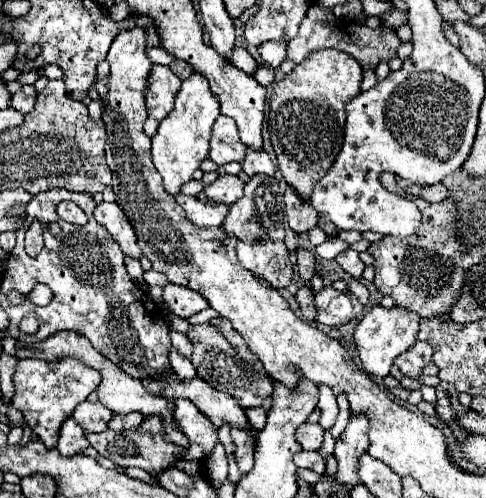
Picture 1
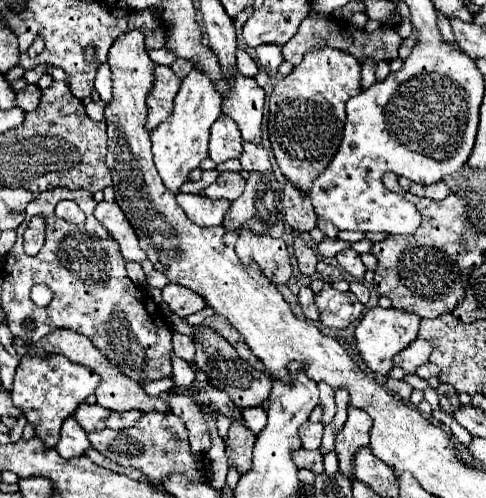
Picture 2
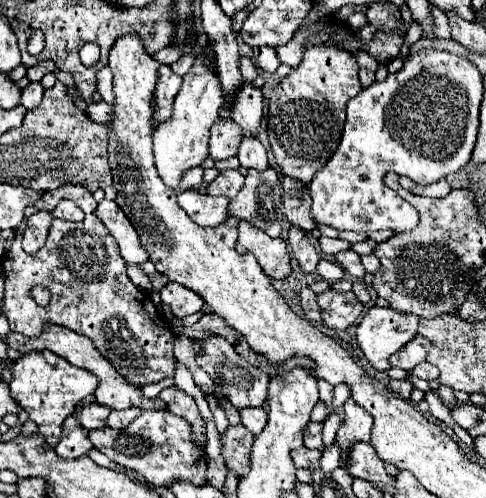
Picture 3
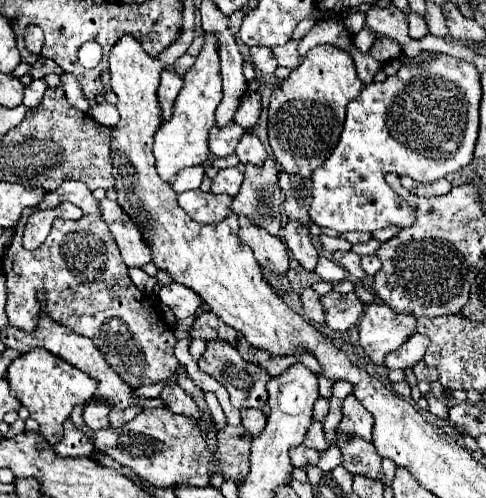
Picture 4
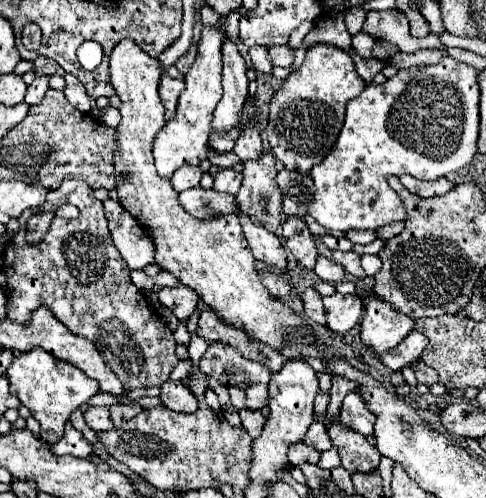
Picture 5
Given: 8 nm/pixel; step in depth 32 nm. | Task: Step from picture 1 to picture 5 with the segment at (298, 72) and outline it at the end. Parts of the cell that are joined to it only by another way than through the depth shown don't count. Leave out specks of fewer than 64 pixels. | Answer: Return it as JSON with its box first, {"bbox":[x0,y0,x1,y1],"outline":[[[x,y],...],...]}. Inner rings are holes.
{"bbox":[268,44,366,172],"outline":[[[318,44],[306,52],[306,60],[300,70],[292,72],[284,86],[274,92],[268,118],[268,140],[274,156],[292,170],[310,172],[334,146],[348,100],[356,98],[364,90],[366,82],[358,76],[352,56],[336,46]]]}

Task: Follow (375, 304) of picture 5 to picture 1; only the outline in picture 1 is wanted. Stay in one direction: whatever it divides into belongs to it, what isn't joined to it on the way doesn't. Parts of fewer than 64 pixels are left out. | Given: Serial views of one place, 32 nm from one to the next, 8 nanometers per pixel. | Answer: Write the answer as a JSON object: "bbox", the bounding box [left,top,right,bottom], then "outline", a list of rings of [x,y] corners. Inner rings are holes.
{"bbox":[354,306,420,376],"outline":[[[374,306],[362,318],[362,322],[358,324],[358,328],[354,332],[354,340],[356,340],[364,370],[374,376],[388,376],[388,372],[394,364],[394,358],[400,352],[406,352],[410,346],[414,346],[416,334],[418,334],[418,322],[420,322],[420,316],[416,316],[416,312],[408,312],[404,308],[390,308],[388,310],[382,306]]]}

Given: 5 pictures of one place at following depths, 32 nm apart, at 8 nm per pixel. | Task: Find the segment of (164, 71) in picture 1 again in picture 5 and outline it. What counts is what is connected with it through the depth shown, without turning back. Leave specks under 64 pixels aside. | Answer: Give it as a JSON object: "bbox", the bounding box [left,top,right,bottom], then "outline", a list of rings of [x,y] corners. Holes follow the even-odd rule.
{"bbox":[160,74,184,120],"outline":[[[162,74],[160,98],[162,98],[162,104],[166,108],[166,120],[172,120],[172,116],[176,114],[176,104],[178,104],[180,92],[184,92],[184,82],[170,78],[168,74]]]}

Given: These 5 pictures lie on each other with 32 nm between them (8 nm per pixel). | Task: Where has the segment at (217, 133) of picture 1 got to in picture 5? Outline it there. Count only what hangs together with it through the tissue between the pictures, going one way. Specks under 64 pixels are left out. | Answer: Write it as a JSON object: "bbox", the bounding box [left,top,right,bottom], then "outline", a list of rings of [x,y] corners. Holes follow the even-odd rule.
{"bbox":[210,128,240,152],"outline":[[[234,128],[234,130],[230,130],[228,134],[220,134],[220,136],[212,134],[212,136],[210,136],[210,146],[212,146],[216,152],[230,152],[230,150],[234,148],[234,142],[236,142],[238,136],[240,136],[240,128]]]}

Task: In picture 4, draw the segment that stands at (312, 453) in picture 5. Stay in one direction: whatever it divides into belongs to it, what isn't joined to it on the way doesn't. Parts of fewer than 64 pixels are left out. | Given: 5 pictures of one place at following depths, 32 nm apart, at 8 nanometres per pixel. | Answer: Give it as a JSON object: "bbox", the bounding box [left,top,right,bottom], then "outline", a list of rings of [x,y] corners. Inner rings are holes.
{"bbox":[290,444,320,468],"outline":[[[300,444],[300,446],[292,448],[290,460],[292,460],[292,464],[294,464],[296,468],[300,468],[300,466],[304,466],[304,464],[318,464],[320,452],[318,452],[318,450],[312,450],[312,448],[304,446],[304,444]]]}

